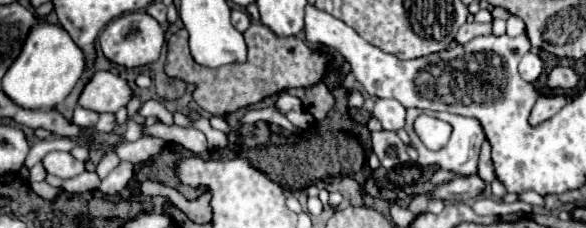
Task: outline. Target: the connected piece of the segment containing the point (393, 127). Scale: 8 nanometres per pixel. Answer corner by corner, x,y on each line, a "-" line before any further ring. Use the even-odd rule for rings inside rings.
375,99
373,117
381,121
385,131
397,131
405,125
405,107
393,99

